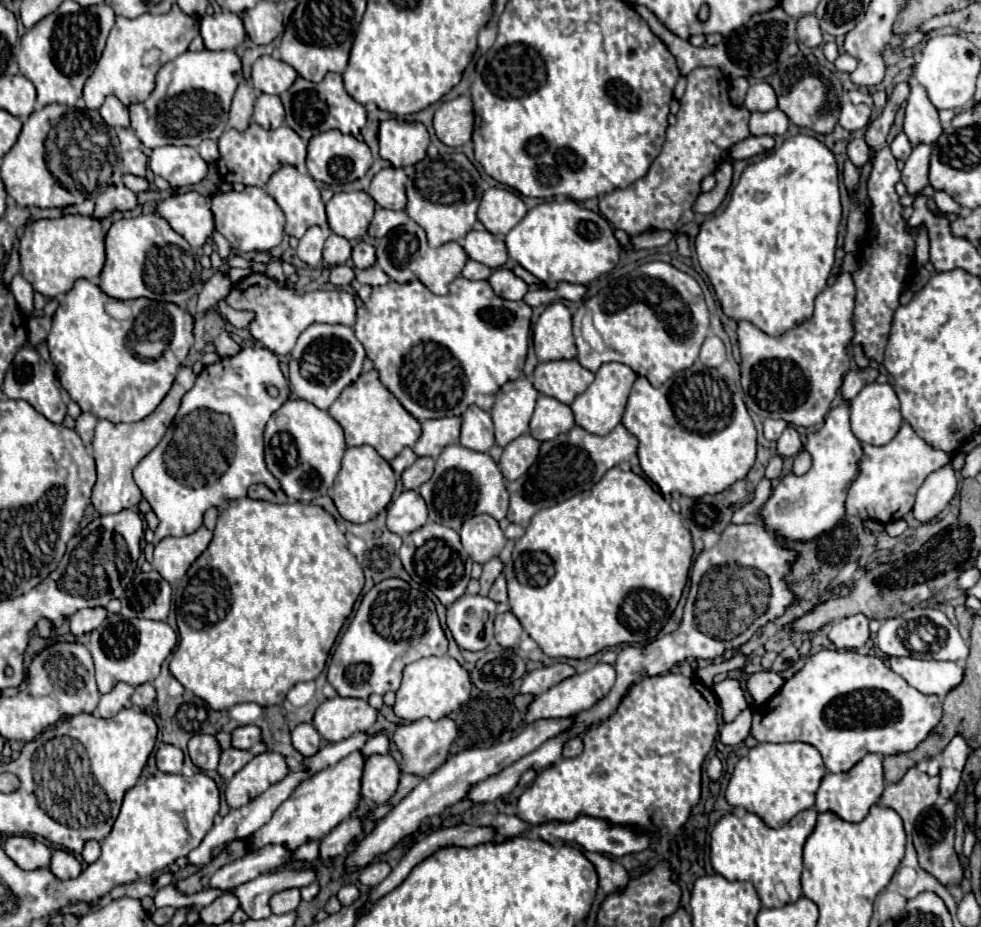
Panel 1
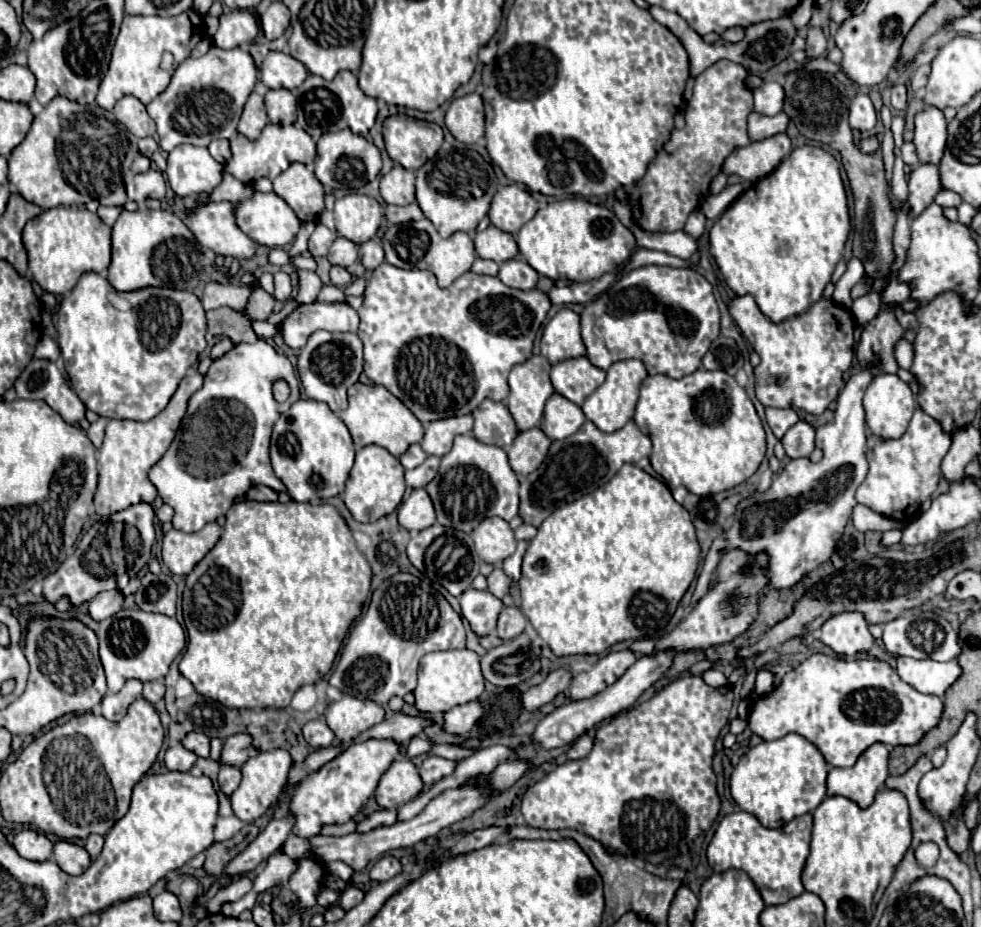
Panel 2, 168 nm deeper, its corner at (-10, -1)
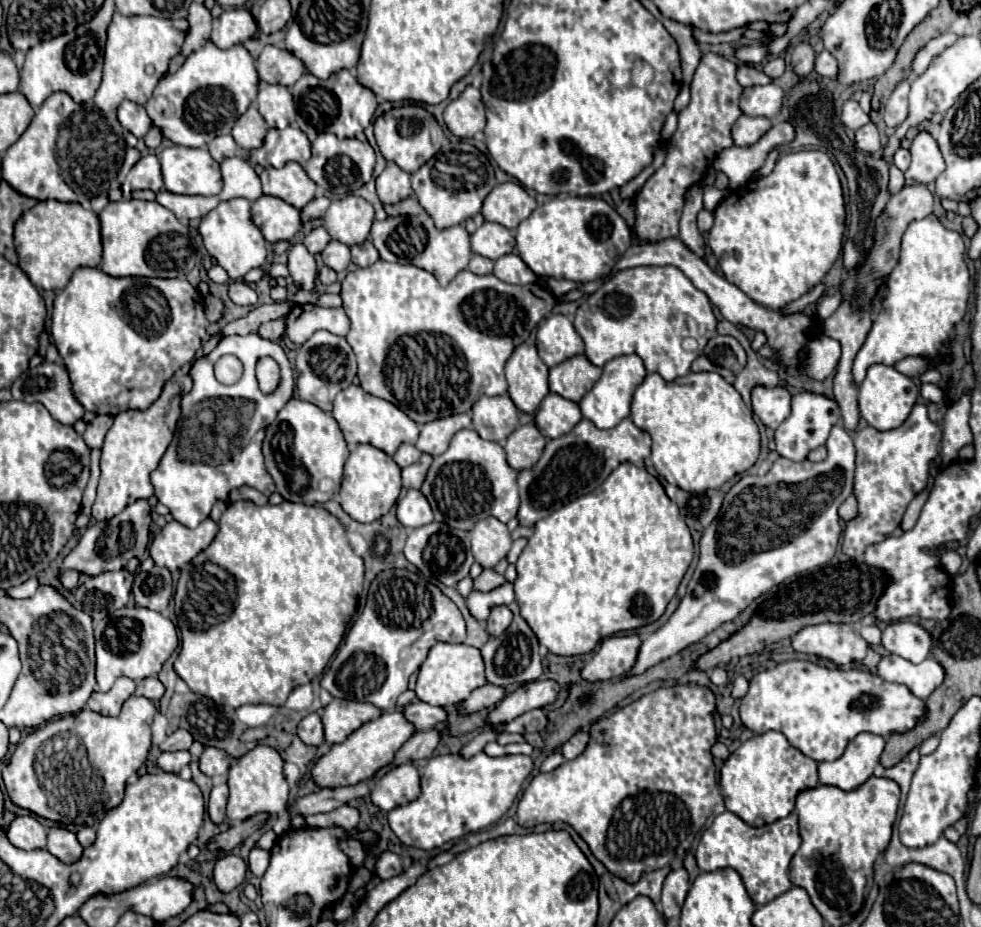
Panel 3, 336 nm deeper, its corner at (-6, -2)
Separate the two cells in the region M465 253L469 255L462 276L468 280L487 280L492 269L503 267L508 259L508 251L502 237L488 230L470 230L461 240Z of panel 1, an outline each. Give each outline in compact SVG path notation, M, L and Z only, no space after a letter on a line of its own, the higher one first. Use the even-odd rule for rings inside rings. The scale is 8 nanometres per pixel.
M470 230L461 240L461 245L469 259L476 260L497 269L503 267L508 259L508 251L502 237L491 234L488 230Z
M467 259L462 271L462 276L468 280L487 280L491 274L492 268L481 264L473 259Z

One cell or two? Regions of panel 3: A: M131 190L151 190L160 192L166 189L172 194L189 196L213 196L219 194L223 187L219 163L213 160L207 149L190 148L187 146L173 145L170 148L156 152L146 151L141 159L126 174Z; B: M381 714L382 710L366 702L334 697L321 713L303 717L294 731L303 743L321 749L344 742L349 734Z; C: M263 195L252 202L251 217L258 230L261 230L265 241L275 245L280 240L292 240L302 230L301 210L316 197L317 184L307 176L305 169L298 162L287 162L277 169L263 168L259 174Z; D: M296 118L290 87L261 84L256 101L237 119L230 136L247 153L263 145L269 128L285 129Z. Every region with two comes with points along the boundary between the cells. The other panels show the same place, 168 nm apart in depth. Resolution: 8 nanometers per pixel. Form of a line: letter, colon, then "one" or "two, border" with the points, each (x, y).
A: two, border (158, 154), (161, 171), (163, 187)
B: two, border (321, 713), (319, 716), (321, 718), (325, 745)
C: two, border (263, 195), (268, 194), (280, 197), (299, 211)
D: two, border (255, 102), (256, 110), (269, 127)

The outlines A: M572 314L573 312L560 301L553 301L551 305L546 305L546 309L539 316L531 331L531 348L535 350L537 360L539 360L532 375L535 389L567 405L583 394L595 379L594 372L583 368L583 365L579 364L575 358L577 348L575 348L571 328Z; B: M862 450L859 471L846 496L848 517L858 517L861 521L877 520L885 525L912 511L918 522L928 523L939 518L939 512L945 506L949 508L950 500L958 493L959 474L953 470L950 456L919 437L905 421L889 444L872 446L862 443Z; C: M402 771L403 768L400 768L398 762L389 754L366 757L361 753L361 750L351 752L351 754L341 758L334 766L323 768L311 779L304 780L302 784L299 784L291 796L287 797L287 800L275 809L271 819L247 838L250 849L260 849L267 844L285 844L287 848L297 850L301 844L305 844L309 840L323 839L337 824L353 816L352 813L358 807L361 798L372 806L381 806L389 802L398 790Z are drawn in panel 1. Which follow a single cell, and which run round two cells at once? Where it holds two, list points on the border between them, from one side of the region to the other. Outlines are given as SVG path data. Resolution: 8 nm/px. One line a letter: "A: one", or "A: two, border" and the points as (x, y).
A: two, border (574, 358), (553, 359), (539, 363)
B: two, border (949, 461), (936, 468), (922, 482), (916, 491), (912, 511)
C: two, border (366, 757), (360, 779), (360, 794), (362, 797)

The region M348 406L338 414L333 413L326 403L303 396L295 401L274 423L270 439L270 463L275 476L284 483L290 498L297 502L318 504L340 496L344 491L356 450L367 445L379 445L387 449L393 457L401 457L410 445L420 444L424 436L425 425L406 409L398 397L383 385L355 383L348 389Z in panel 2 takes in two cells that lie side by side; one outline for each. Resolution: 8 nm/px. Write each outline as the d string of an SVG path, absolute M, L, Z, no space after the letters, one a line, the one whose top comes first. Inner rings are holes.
M355 383L348 389L348 406L340 412L338 417L345 423L351 434L356 450L367 445L379 445L387 449L393 457L401 457L410 445L420 444L424 436L425 425L406 409L398 397L383 385Z
M301 396L274 423L270 439L270 463L290 498L297 502L318 504L340 496L355 455L356 448L349 429L326 403Z

